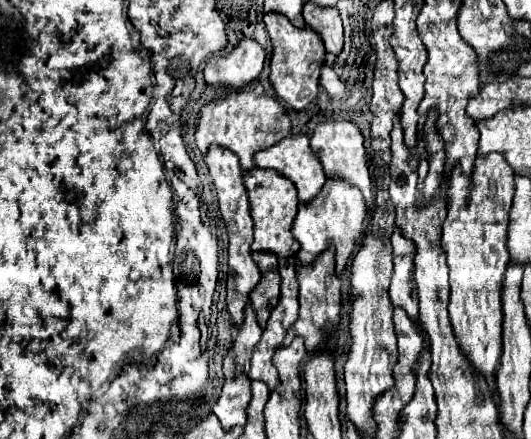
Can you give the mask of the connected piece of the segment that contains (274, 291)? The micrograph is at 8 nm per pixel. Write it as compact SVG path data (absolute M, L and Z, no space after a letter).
M268 268L264 270L262 280L258 282L258 286L250 292L250 302L256 310L256 318L258 324L262 328L266 328L268 316L272 312L272 308L278 304L278 296L280 296L280 276L276 268Z

